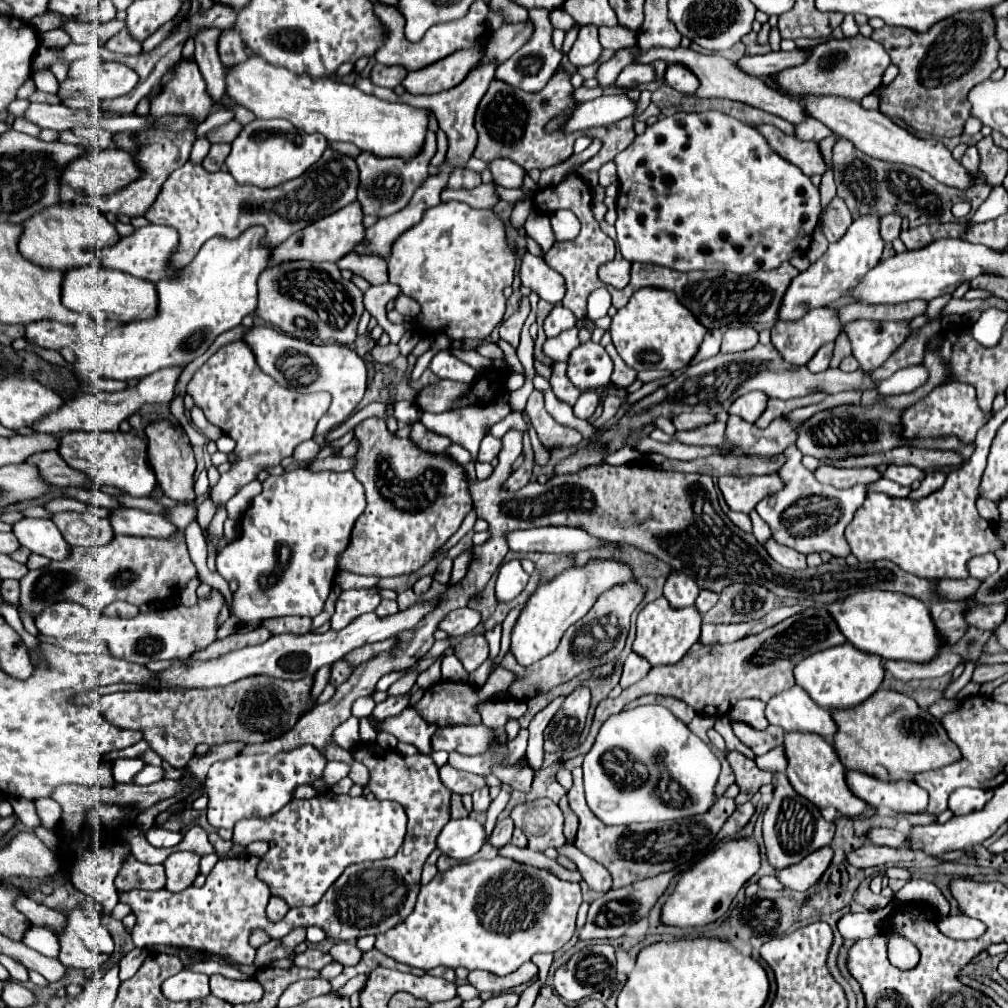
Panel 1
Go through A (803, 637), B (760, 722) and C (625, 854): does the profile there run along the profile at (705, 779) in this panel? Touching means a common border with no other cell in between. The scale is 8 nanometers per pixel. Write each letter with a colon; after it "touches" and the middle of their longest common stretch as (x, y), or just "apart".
A: touches (600, 727)
B: apart
C: touches (586, 800)

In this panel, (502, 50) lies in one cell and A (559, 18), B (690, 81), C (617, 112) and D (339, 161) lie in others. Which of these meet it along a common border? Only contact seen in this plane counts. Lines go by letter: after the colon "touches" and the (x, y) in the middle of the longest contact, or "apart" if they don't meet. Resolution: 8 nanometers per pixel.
A: apart
B: apart
C: apart
D: apart

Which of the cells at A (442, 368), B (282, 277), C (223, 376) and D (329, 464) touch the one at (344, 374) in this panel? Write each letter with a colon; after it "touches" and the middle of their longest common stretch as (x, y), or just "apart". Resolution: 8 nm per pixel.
A: apart
B: touches (303, 338)
C: touches (286, 387)
D: apart

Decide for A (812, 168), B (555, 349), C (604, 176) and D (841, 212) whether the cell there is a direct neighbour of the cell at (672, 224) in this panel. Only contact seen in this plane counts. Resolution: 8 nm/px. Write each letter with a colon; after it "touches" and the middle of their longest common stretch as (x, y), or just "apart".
A: touches (779, 154)
B: apart
C: touches (616, 169)
D: touches (819, 219)

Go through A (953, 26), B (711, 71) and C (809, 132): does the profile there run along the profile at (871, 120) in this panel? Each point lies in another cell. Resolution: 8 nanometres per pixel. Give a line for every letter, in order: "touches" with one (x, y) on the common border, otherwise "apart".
A: touches (883, 113)
B: touches (804, 109)
C: touches (822, 122)

